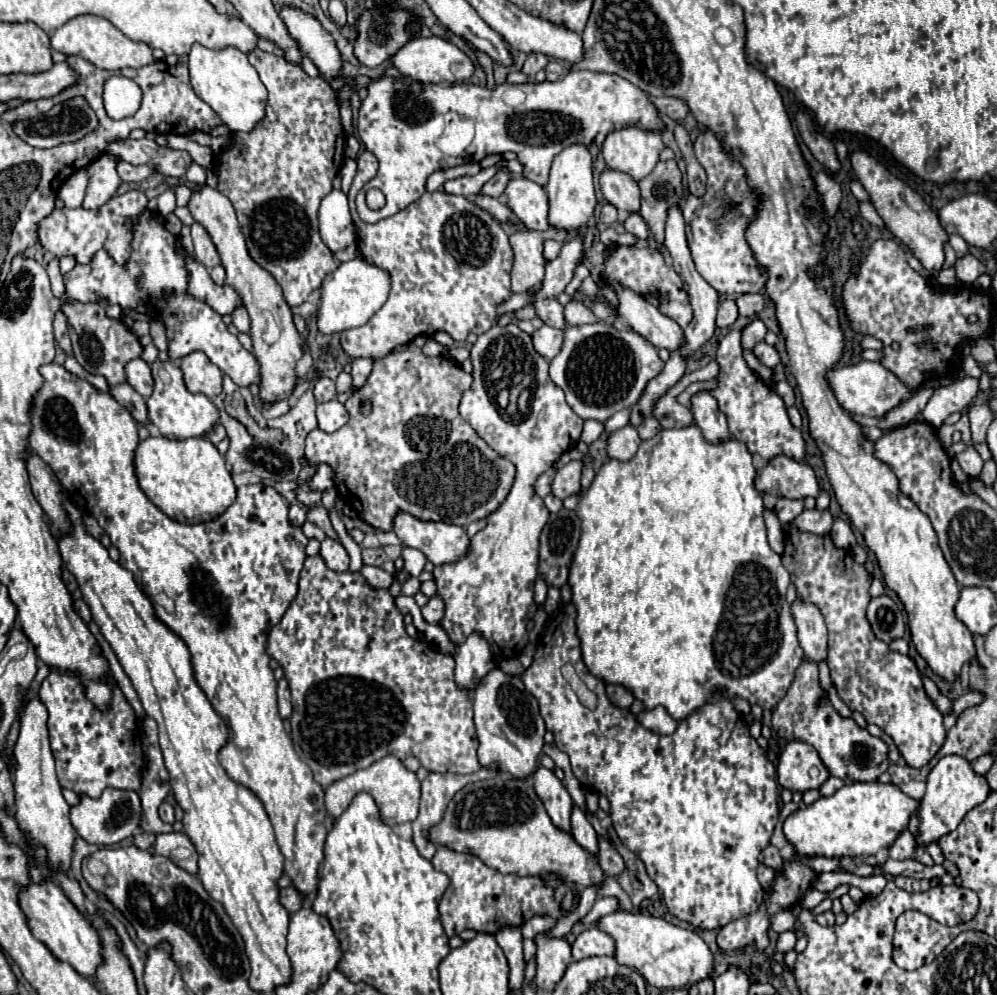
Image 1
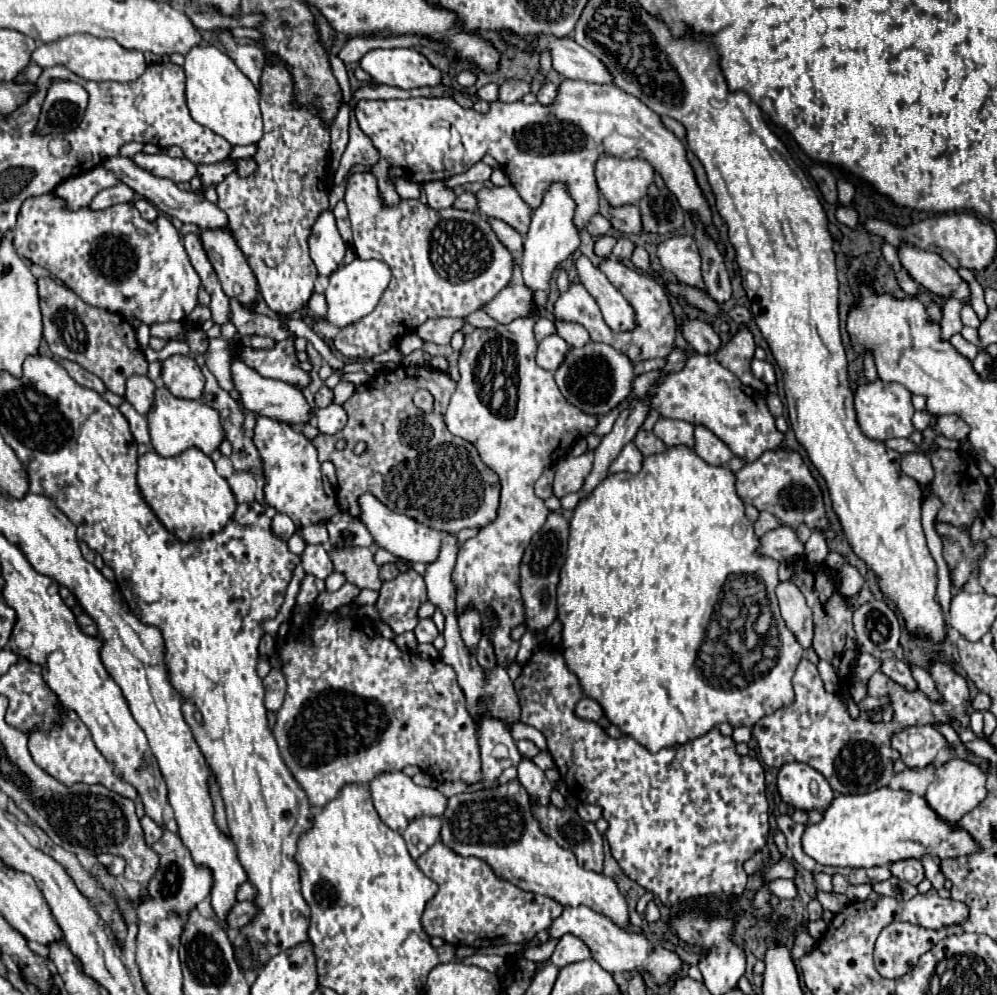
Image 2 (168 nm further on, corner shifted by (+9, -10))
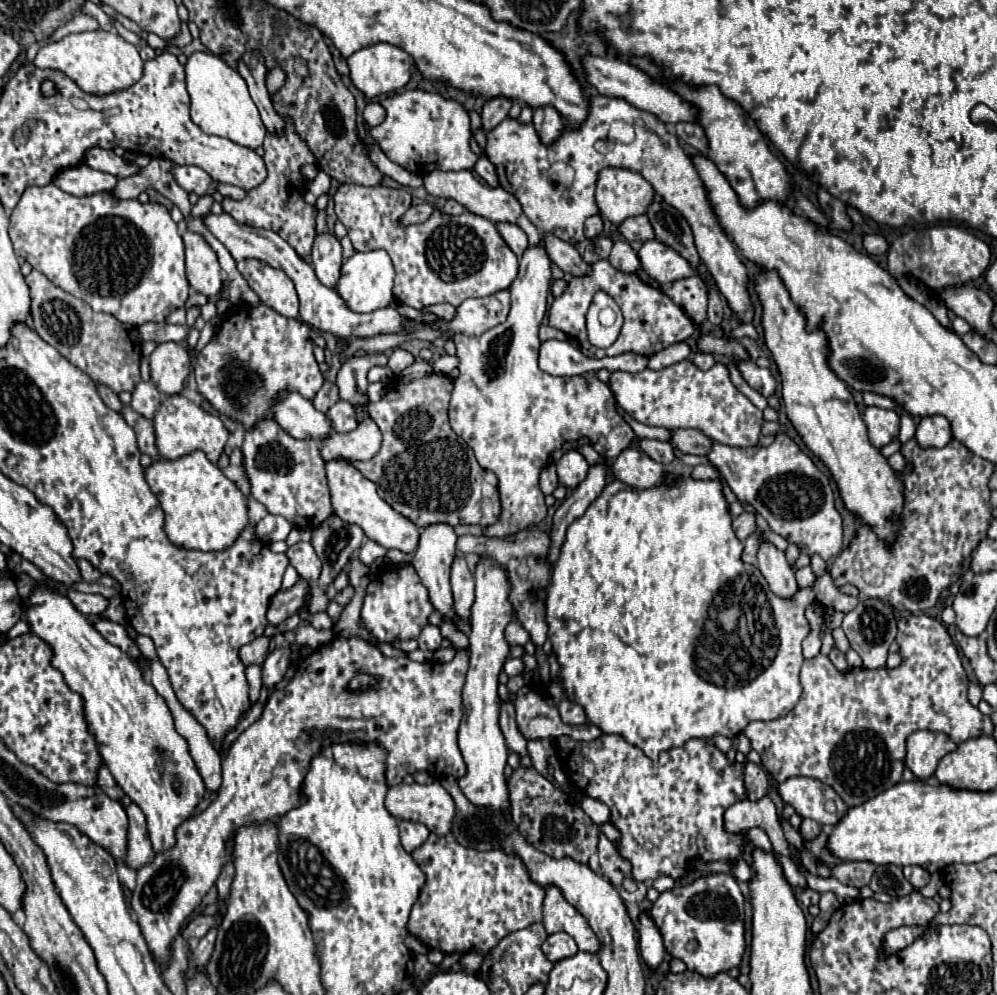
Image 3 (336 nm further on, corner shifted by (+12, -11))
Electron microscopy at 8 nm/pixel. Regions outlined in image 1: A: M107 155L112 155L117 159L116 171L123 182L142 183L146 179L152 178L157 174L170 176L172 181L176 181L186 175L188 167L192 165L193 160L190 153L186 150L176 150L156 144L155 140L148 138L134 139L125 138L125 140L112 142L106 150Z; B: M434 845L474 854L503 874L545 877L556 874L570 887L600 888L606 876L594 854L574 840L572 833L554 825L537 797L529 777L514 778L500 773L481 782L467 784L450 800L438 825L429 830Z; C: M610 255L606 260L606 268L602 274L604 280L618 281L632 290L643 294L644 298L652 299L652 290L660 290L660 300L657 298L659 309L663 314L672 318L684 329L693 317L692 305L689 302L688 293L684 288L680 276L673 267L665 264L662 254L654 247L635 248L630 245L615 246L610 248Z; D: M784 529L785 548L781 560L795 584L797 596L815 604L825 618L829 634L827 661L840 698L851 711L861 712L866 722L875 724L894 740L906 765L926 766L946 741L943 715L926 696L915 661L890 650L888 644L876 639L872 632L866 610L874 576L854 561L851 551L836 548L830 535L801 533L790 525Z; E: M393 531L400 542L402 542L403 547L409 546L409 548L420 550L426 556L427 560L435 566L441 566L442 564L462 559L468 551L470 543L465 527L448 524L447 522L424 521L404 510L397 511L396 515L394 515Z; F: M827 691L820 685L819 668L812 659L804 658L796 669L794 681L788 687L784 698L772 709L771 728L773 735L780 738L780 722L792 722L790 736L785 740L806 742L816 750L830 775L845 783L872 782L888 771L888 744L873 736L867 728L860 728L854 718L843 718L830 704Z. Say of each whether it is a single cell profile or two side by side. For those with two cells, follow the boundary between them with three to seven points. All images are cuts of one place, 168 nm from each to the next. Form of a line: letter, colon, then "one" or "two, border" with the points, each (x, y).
A: two, border (117, 161), (123, 159), (133, 164), (148, 164), (154, 174)
B: one
C: one
D: one
E: one
F: one

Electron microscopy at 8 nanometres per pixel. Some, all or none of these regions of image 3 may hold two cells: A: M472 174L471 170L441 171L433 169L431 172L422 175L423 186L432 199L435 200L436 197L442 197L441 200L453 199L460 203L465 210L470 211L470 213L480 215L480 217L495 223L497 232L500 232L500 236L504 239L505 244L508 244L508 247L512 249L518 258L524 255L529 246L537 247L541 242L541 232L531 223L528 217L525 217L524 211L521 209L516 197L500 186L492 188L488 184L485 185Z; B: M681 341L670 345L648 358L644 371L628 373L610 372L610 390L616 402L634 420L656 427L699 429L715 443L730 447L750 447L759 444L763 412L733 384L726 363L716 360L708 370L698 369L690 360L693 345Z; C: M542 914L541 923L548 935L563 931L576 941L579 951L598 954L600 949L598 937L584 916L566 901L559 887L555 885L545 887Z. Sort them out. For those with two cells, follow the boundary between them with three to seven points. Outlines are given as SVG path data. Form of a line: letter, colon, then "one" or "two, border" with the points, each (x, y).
A: two, border (495, 223), (506, 221), (516, 224), (525, 234), (529, 245)
B: two, border (689, 358), (686, 357), (657, 370), (647, 368)
C: one

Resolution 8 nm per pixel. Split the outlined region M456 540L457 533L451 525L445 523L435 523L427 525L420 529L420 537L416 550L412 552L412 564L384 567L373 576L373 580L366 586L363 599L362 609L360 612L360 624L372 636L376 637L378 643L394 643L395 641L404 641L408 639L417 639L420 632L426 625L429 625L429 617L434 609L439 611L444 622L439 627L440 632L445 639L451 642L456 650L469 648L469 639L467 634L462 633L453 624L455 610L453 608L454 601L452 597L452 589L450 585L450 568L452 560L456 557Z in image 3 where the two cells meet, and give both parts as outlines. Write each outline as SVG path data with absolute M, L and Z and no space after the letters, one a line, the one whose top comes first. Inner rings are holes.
M435 523L421 528L418 545L416 550L412 552L412 565L416 573L418 573L425 589L428 589L429 600L432 602L432 606L444 618L443 624L439 627L443 638L448 639L451 642L451 646L456 650L461 650L469 648L469 639L467 634L460 632L456 628L456 625L453 624L455 610L453 608L454 601L450 585L450 568L452 566L452 560L457 555L456 540L457 533L454 532L454 528L451 525Z
M413 565L384 567L373 576L373 580L366 586L360 624L378 643L394 643L408 639L417 639L434 611L434 606L429 600L428 589L413 569Z

